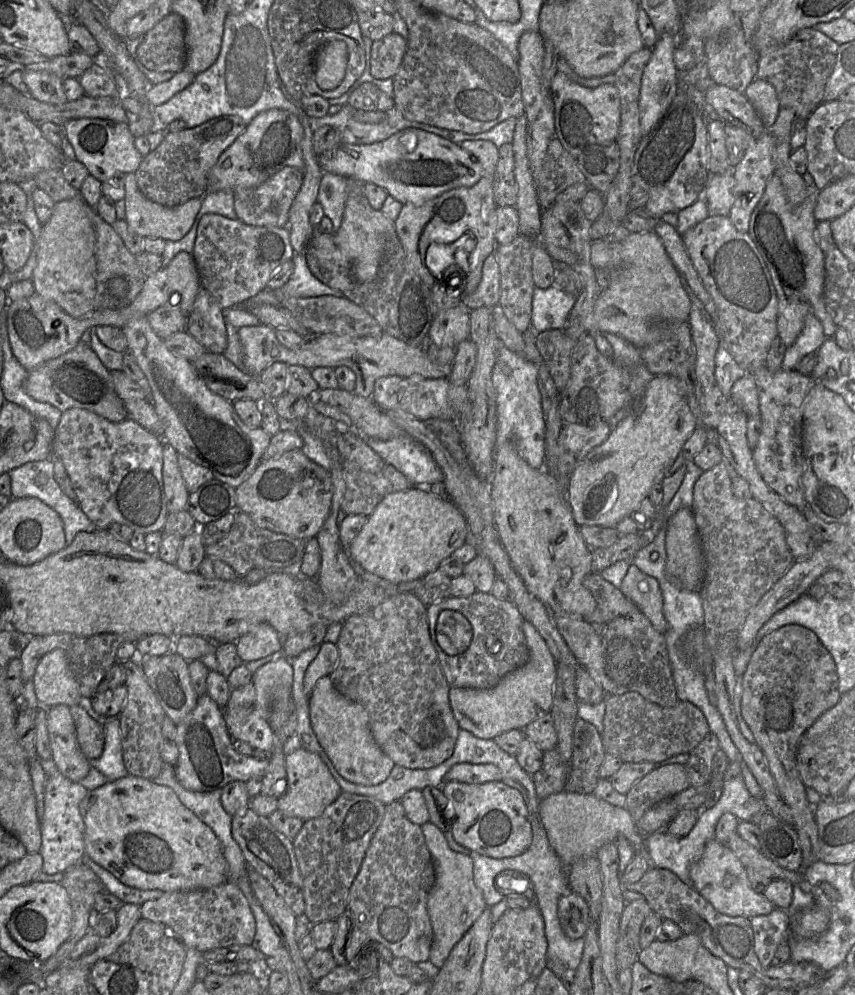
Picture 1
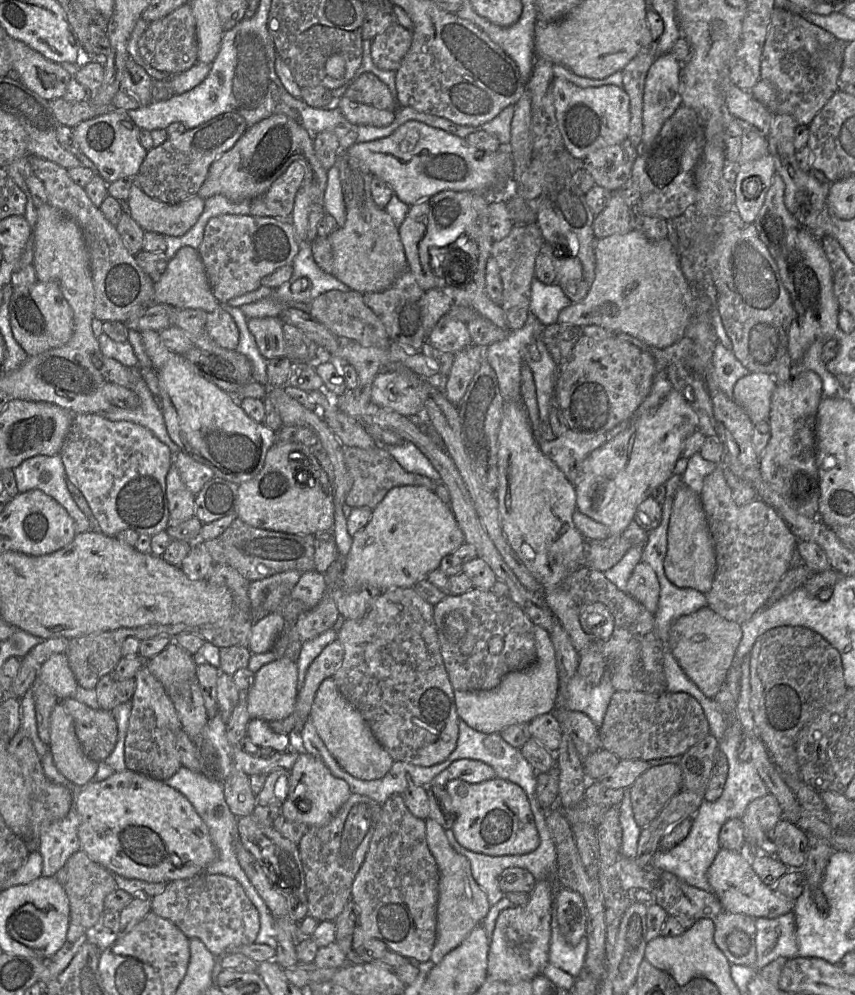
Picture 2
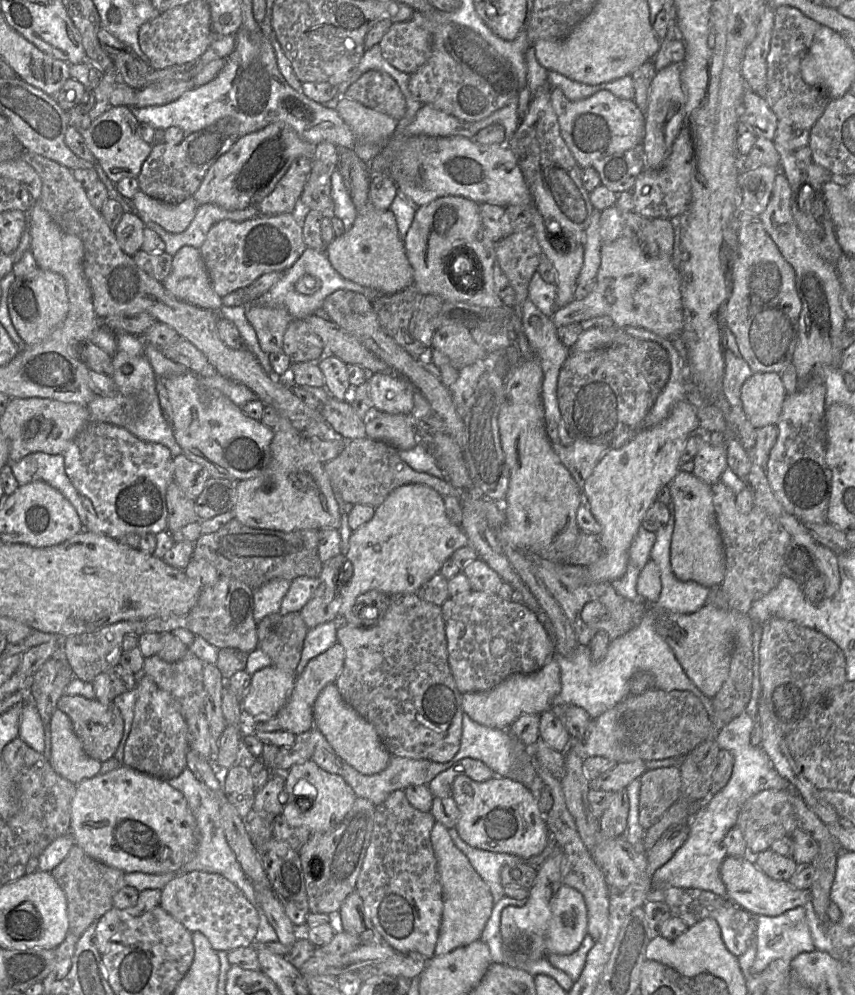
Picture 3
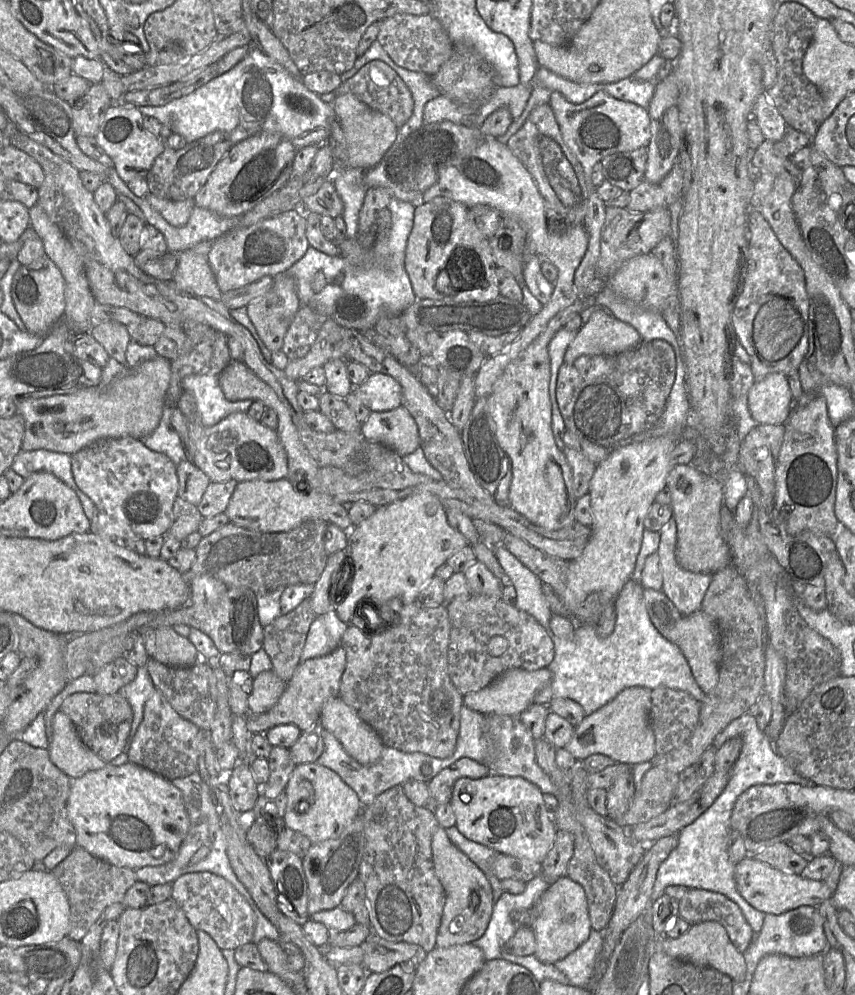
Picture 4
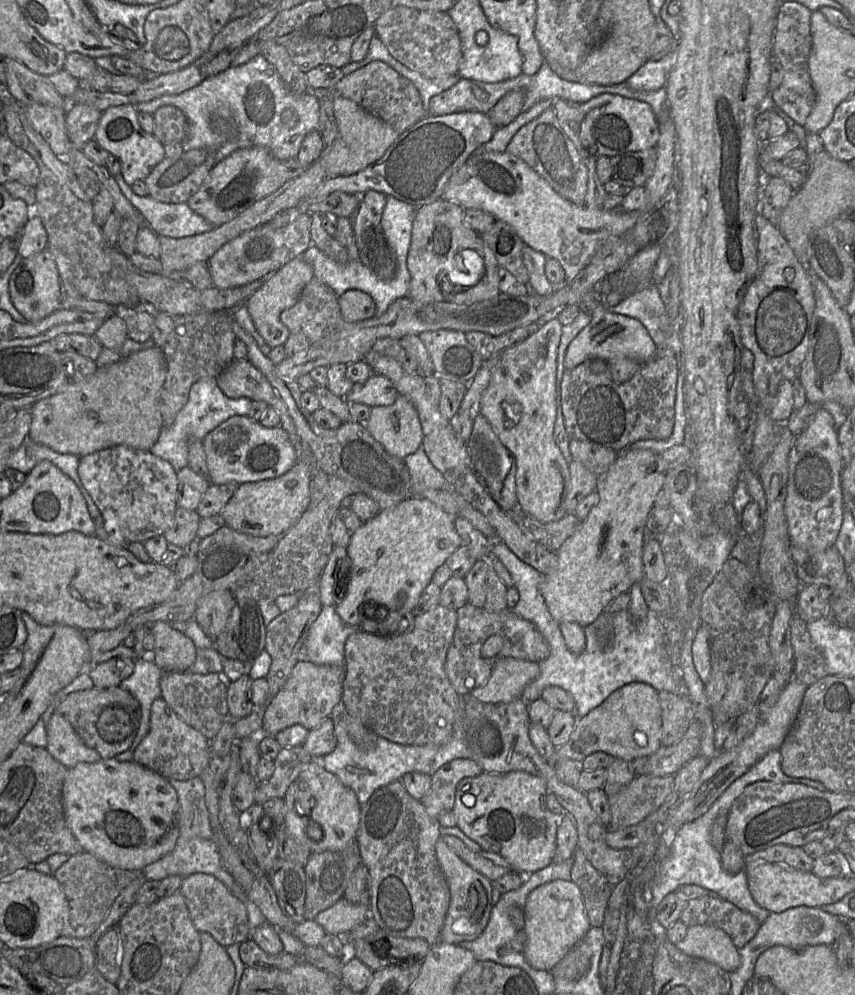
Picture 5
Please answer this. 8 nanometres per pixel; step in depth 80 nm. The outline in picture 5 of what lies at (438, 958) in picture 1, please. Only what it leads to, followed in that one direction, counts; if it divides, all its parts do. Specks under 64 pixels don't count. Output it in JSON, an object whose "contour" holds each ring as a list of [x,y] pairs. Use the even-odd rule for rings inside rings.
{"contour":[[[440,836],[435,844],[438,863],[450,890],[450,903],[440,933],[440,941],[456,944],[478,938],[486,928],[492,910],[492,882],[456,855]]]}

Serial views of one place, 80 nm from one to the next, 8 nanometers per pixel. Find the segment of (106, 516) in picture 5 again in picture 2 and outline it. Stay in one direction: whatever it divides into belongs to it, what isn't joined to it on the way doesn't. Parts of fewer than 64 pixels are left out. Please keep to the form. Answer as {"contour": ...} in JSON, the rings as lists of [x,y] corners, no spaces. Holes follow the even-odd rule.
{"contour":[[[78,413],[73,417],[59,455],[67,478],[87,500],[100,532],[116,536],[122,530],[131,529],[153,536],[166,531],[169,525],[166,476],[173,464],[173,454],[149,429],[129,421],[111,421],[101,414]]]}

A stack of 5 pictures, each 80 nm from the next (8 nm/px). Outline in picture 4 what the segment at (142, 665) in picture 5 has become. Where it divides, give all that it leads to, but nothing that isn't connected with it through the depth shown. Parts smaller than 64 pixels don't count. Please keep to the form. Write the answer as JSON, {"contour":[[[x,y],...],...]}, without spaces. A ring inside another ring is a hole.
{"contour":[[[146,665],[138,667],[135,679],[119,689],[119,694],[127,699],[133,710],[131,730],[127,737],[123,752],[128,753],[132,740],[143,719],[144,706],[148,698],[156,689],[149,675]]]}

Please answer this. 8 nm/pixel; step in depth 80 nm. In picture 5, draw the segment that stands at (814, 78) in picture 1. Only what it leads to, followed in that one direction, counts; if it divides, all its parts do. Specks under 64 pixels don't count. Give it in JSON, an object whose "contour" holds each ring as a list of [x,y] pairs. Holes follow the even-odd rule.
{"contour":[[[796,1],[779,3],[772,51],[784,71],[783,79],[769,97],[783,112],[804,126],[816,103],[816,90],[809,73],[812,50],[811,10]]]}

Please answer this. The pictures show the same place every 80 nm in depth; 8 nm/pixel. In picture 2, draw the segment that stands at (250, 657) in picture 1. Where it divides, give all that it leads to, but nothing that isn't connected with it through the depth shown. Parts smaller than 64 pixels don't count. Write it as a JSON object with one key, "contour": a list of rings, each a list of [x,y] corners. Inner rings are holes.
{"contour":[[[269,613],[260,620],[255,620],[251,627],[247,648],[252,654],[265,653],[271,650],[286,626],[286,621],[278,613]]]}

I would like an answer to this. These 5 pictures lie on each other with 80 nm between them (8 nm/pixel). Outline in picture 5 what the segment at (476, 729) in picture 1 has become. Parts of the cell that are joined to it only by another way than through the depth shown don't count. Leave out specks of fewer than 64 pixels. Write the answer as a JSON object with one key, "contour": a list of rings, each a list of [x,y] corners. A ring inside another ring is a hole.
{"contour":[[[512,657],[496,662],[488,681],[470,692],[485,703],[508,703],[521,697],[526,686],[540,674],[539,664]]]}

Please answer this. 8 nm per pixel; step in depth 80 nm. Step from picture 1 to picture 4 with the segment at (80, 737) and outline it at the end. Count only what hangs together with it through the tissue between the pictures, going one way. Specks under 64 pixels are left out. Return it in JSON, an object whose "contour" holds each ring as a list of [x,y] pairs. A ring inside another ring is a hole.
{"contour":[[[76,692],[67,696],[59,710],[73,722],[84,744],[107,763],[123,752],[133,721],[133,710],[125,697],[119,694]]]}

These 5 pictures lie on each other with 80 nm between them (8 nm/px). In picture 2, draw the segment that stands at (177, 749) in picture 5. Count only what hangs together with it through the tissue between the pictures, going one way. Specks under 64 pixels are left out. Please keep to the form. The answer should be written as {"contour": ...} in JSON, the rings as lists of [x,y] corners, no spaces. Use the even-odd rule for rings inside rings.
{"contour":[[[143,665],[136,673],[135,691],[124,743],[127,769],[155,780],[165,781],[182,766],[176,748],[176,736],[181,722],[172,700],[163,685]]]}

